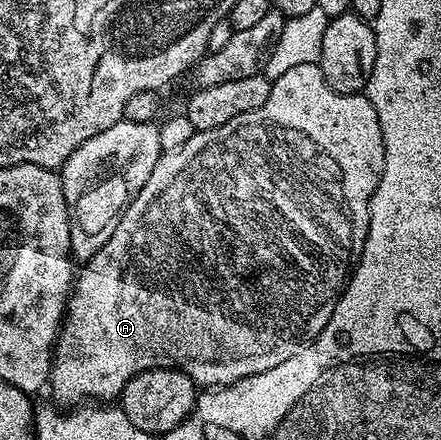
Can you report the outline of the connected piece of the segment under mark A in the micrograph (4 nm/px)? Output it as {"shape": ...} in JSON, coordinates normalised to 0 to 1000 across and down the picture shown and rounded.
{"shape":[[[719,145],[653,155],[644,173],[615,184],[608,227],[599,227],[590,245],[553,255],[553,264],[499,282],[499,291],[447,298],[426,327],[374,343],[354,382],[345,382],[345,400],[336,400],[286,470],[272,509],[263,509],[263,527],[245,536],[245,555],[175,616],[159,682],[150,689],[150,720],[122,780],[122,818],[113,825],[109,886],[122,893],[120,911],[168,927],[197,909],[259,909],[299,855],[354,836],[417,845],[449,882],[522,877],[535,864],[608,845],[608,836],[626,836],[626,827],[644,827],[644,818],[671,809],[680,789],[707,777],[735,736],[744,736],[821,577],[839,507],[839,457],[853,418],[866,407],[873,352],[862,273],[828,211],[762,209],[739,189],[730,152]]]}

